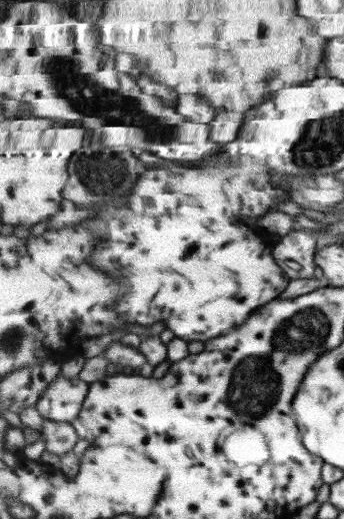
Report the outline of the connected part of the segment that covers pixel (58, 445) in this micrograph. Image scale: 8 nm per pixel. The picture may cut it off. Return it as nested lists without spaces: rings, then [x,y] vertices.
[[[44,418],[42,424],[45,437],[45,449],[51,453],[62,456],[71,451],[79,443],[79,435],[71,422],[61,422]]]

